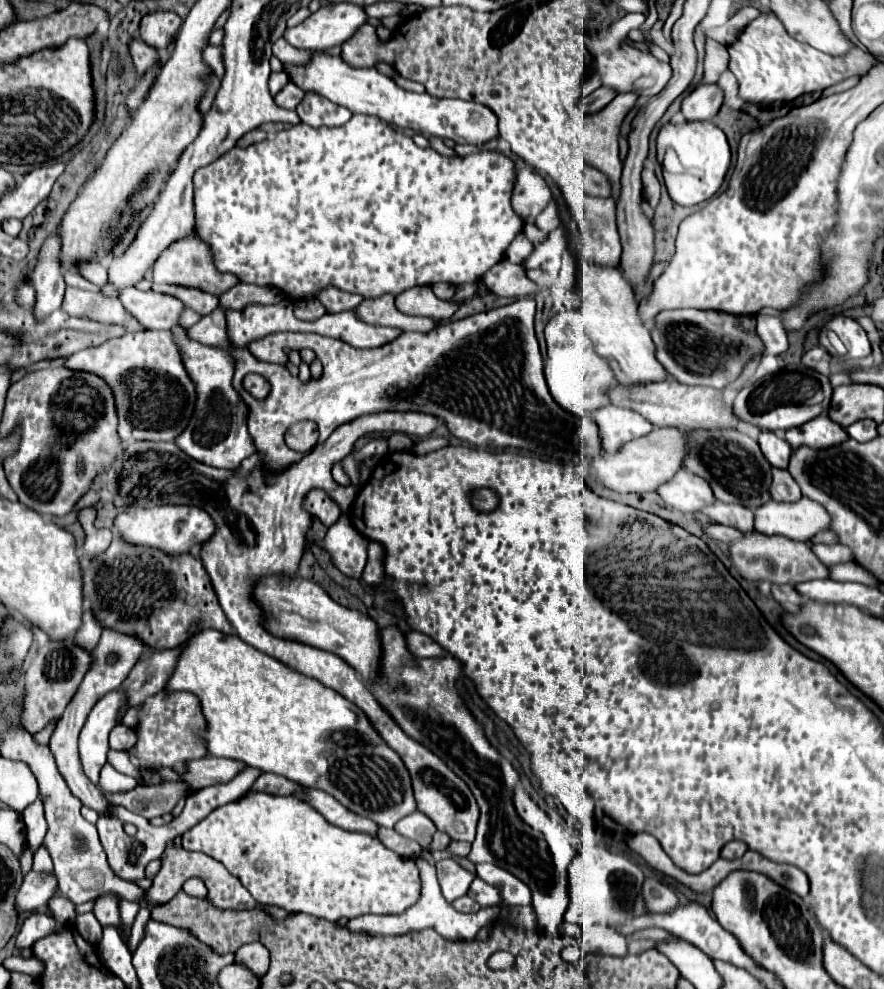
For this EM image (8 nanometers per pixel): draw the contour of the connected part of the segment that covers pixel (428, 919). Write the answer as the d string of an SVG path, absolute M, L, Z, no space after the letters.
M422 852L420 856L416 856L418 868L422 872L422 880L424 880L424 888L422 888L422 896L418 900L418 904L414 904L414 908L410 908L410 912L402 912L402 914L394 914L394 916L374 916L374 914L364 914L358 916L354 920L348 920L346 928L350 928L350 932L366 932L370 936L380 934L380 936L402 936L402 934L410 934L410 932L418 932L418 930L426 930L432 928L436 930L440 936L448 938L448 940L462 940L462 938L474 938L476 932L490 924L496 918L496 910L494 908L482 908L474 914L462 914L456 912L452 908L452 904L448 904L442 895L439 883L437 881L437 873L435 870L435 861L430 852Z

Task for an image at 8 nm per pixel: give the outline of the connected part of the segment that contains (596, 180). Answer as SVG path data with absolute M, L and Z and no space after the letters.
M592 166L586 168L586 192L590 196L604 196L604 198L610 196L608 178L602 172L598 172L596 168L592 168Z

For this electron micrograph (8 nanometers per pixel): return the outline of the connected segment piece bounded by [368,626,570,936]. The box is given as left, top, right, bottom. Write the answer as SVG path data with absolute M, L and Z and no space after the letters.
M388 626L382 630L382 676L380 676L380 684L378 686L370 686L374 698L392 714L392 718L398 722L398 726L416 742L424 744L428 750L432 750L438 758L442 758L472 790L472 794L478 800L480 806L480 822L478 822L478 834L476 840L472 842L472 850L466 858L474 860L474 864L480 862L490 862L496 864L504 870L508 870L510 874L514 874L516 878L520 878L532 892L532 906L538 914L538 924L540 924L540 932L544 936L560 936L560 924L562 924L562 916L570 904L570 892L568 892L568 874L566 868L558 862L554 850L550 848L550 844L546 842L544 834L540 830L534 830L532 826L528 826L526 822L522 822L522 818L518 816L518 812L514 812L514 788L520 782L520 774L516 772L516 768L488 742L484 728L480 726L480 722L472 716L472 712L466 708L464 700L460 698L458 690L456 690L456 680L460 680L464 676L464 668L462 662L458 660L444 660L444 658L436 658L434 660L436 670L434 674L428 674L420 668L420 658L416 658L406 642L406 636L402 634L402 630L398 626Z

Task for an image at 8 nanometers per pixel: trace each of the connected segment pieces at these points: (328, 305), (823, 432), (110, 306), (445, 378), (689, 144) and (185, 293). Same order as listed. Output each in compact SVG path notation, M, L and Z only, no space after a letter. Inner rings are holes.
M326 288L316 298L324 304L328 314L336 314L336 312L342 312L342 310L354 310L362 302L362 296L358 296L358 294L344 294L338 288L336 290L334 288Z
M826 414L816 416L814 420L806 422L800 428L786 430L786 442L796 450L798 446L810 446L810 448L830 448L836 444L842 444L848 438L846 430L832 422Z
M66 288L64 310L70 316L86 316L90 320L108 324L130 324L130 320L134 320L134 328L130 328L130 334L142 332L142 324L118 300L106 300L98 292Z
M520 298L502 308L474 314L458 322L446 322L426 334L404 332L390 344L372 350L358 350L342 340L318 334L270 334L248 346L258 360L246 350L232 352L238 360L234 388L240 390L240 396L250 408L248 432L254 438L258 452L264 452L266 468L272 472L284 470L302 458L300 452L288 448L284 442L290 424L314 420L319 432L317 443L320 444L338 426L374 412L426 412L442 420L458 440L472 446L488 446L496 450L522 448L562 462L562 440L566 440L566 436L574 436L580 448L580 420L574 414L564 412L548 392L542 372L544 364L534 334L534 312L534 298ZM302 344L314 348L318 360L326 364L322 378L308 386L294 378L286 368L286 350L302 350ZM246 374L260 374L270 382L266 400L258 400L244 392L242 380Z
M684 122L680 126L666 124L658 134L656 147L666 189L676 204L686 208L698 206L720 190L732 154L728 140L718 126L712 122Z
M154 284L154 290L156 292L162 292L162 294L174 294L176 298L184 300L184 304L192 310L198 310L200 314L210 314L216 306L218 306L218 298L212 296L212 294L206 294L206 292L200 292L200 290L192 290L192 288L180 288L180 286L158 286Z

